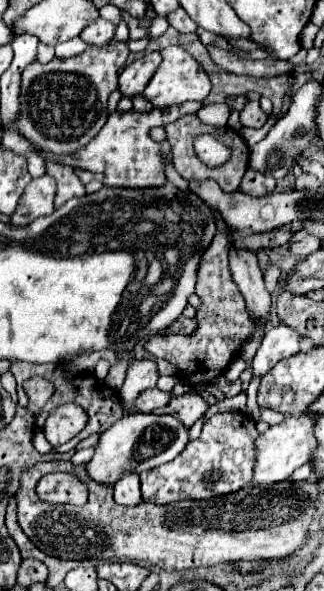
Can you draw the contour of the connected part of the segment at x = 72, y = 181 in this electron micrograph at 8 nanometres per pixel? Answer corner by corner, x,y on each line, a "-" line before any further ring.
46,163
46,171
58,183
56,201
54,201
56,207
60,207
62,203
66,203
72,197
84,197
86,195
82,181
76,177
72,167
62,167
62,165
56,165
56,163

